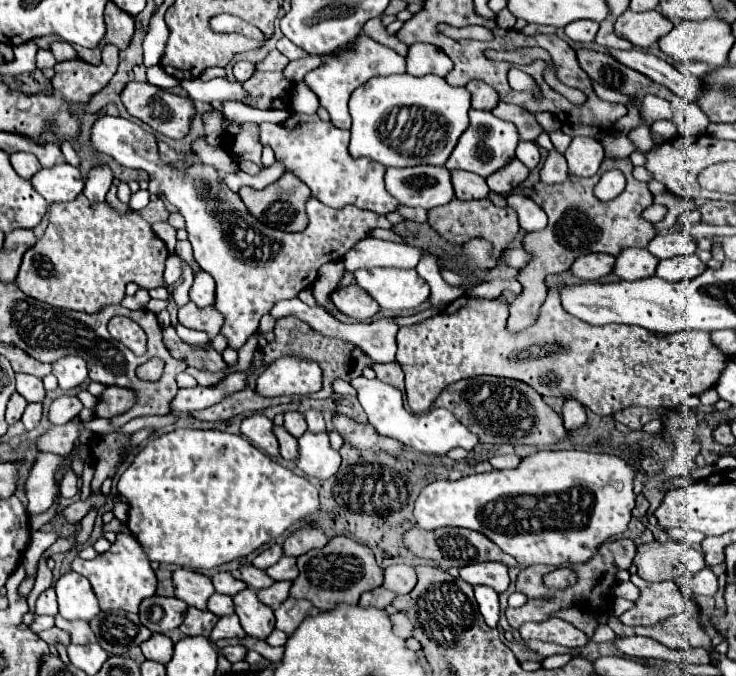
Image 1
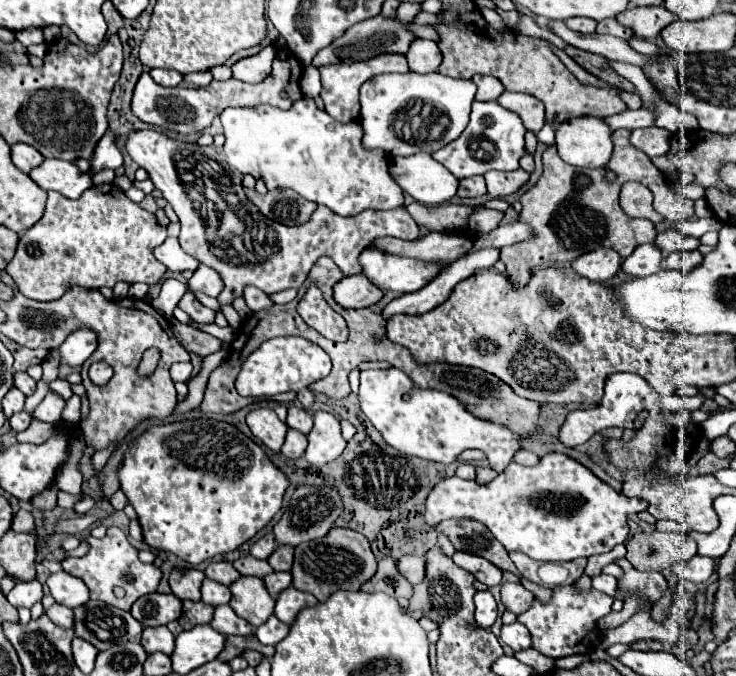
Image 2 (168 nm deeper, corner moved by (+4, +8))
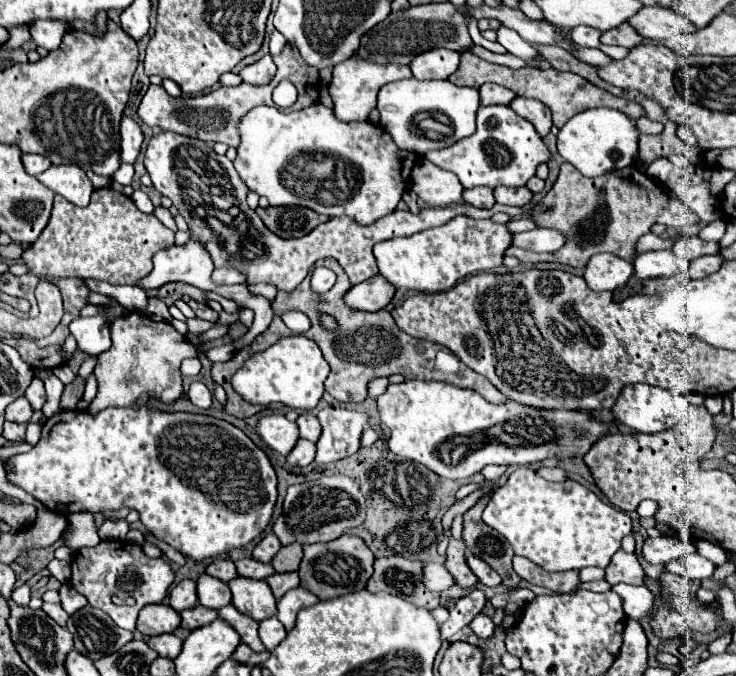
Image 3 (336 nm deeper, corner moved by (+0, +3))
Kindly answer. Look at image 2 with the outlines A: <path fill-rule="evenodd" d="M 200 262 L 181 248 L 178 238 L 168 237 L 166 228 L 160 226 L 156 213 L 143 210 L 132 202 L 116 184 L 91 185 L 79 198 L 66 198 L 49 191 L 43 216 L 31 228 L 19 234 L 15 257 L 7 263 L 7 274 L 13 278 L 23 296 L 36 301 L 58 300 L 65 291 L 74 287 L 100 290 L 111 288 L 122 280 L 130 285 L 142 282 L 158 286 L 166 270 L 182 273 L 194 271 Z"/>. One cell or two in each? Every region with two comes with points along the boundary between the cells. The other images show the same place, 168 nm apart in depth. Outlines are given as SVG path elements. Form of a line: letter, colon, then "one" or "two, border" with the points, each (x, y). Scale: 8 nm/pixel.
A: two, border (168, 237), (152, 252), (168, 269)

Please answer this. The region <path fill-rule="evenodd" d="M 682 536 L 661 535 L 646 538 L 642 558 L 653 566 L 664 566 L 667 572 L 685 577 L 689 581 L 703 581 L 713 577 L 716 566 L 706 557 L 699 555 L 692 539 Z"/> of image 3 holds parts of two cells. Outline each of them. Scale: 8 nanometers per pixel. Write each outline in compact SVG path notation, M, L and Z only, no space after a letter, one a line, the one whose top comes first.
M661 535L657 538L646 538L642 548L642 558L653 566L659 568L665 566L669 561L679 559L695 551L692 539L682 536L670 537L669 535Z
M697 550L686 556L669 561L665 564L667 572L685 577L689 581L703 581L713 577L716 566L706 557L699 555Z

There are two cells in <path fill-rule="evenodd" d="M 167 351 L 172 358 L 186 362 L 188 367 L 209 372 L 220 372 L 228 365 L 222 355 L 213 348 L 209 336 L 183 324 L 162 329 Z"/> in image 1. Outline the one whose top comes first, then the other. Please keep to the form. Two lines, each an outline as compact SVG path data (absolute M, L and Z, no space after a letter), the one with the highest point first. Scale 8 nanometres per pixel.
M178 323L175 326L177 335L186 344L191 344L191 346L203 347L205 344L210 343L209 336L205 332L200 332L200 330L193 330L183 324Z
M168 326L162 329L162 335L167 351L172 358L186 362L188 367L209 372L220 372L228 365L223 360L222 355L213 348L211 343L203 347L186 344L177 335L175 326Z

